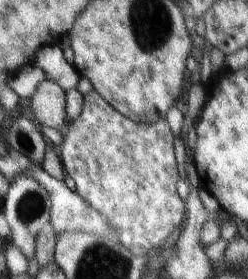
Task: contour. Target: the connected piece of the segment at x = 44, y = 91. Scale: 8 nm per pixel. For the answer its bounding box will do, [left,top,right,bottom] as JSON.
[29,79,66,130]

